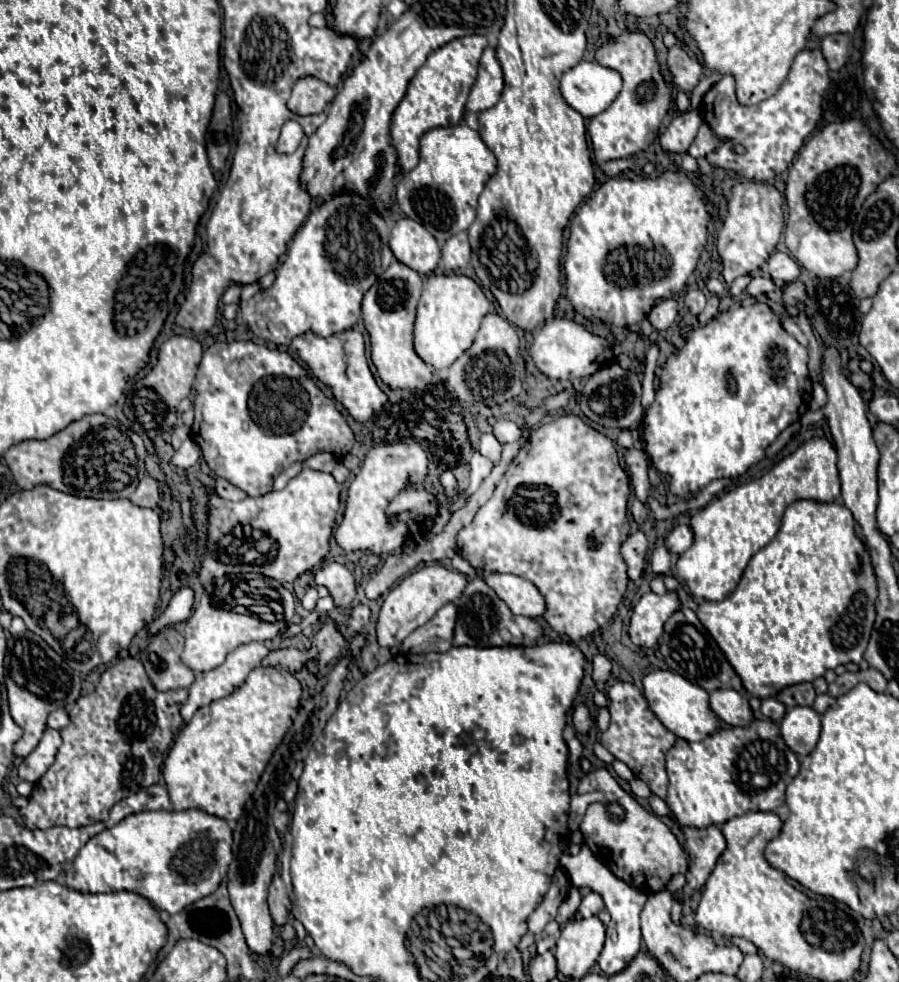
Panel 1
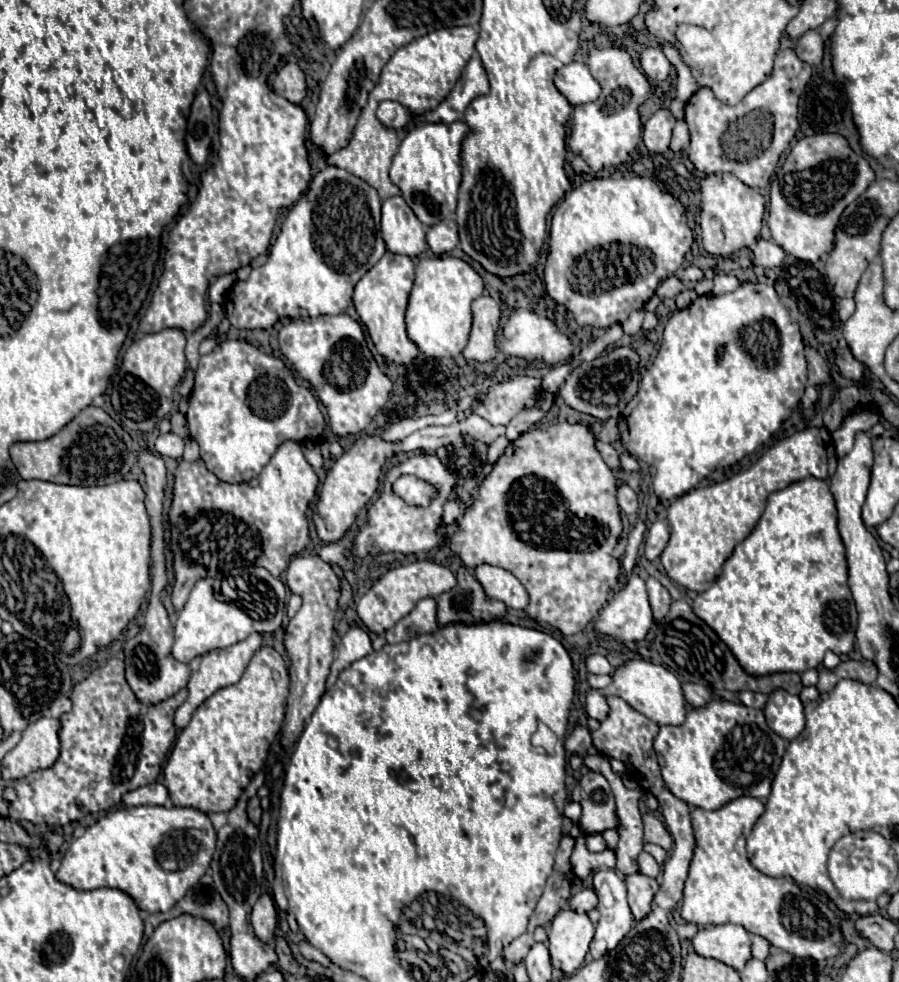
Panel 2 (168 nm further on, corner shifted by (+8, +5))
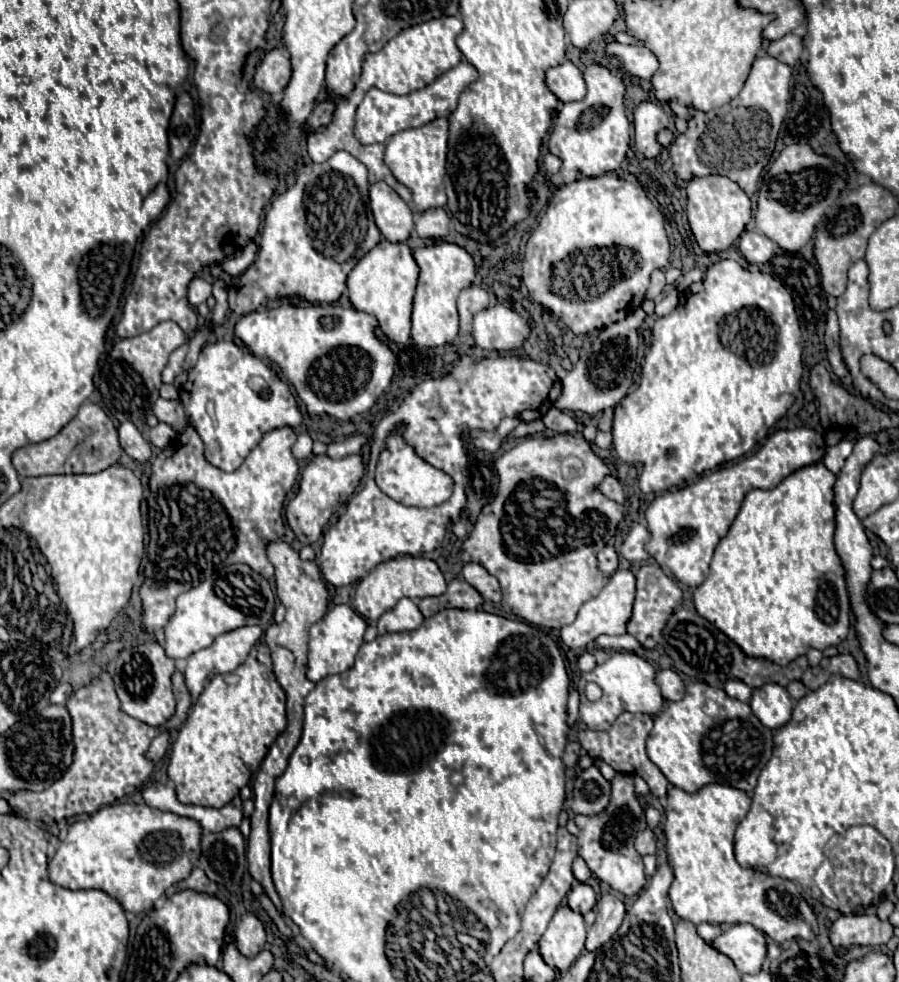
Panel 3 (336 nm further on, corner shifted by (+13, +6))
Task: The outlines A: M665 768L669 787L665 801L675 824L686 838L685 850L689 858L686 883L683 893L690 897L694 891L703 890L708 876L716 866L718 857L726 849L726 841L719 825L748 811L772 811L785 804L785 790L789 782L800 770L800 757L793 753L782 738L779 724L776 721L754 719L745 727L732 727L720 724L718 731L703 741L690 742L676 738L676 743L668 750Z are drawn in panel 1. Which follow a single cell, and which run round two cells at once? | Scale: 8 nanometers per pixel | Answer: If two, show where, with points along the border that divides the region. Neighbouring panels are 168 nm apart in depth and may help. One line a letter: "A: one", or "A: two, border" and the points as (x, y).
A: two, border (678, 826), (703, 827), (710, 824), (718, 826)

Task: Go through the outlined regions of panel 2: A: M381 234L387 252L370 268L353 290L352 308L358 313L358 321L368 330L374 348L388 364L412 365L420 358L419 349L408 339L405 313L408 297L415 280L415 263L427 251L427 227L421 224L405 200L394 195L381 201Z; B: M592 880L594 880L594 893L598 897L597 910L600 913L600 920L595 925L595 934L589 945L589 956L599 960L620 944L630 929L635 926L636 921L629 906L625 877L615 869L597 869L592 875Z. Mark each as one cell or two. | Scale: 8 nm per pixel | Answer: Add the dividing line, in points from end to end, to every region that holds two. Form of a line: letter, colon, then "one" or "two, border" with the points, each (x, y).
A: two, border (387, 251), (407, 255), (415, 260)
B: one

